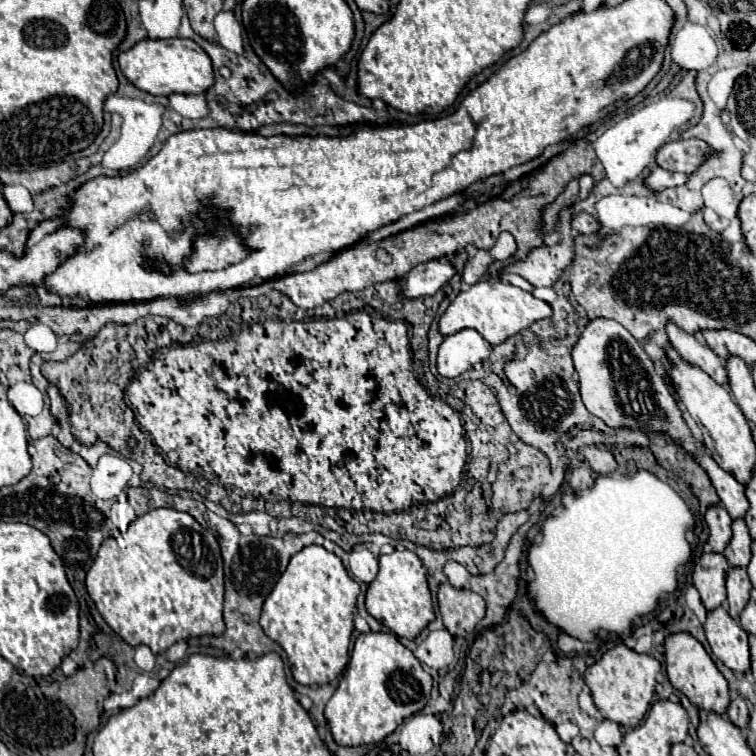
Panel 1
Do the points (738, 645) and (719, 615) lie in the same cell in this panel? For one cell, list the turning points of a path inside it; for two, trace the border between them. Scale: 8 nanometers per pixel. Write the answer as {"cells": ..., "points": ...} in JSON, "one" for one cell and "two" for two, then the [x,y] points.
{"cells":"one","points":[[727,637]]}

